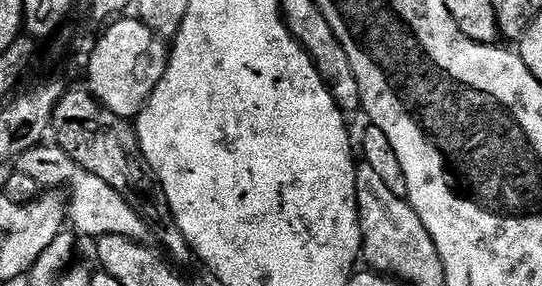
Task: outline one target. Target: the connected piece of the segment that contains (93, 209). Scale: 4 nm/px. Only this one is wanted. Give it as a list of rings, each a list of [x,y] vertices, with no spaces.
[[[44,143],[35,149],[25,151],[25,155],[19,157],[17,169],[18,172],[29,175],[32,179],[37,179],[37,183],[44,190],[64,191],[63,189],[67,189],[68,194],[66,193],[66,196],[69,198],[69,221],[72,226],[75,224],[76,230],[74,229],[74,232],[78,234],[80,238],[83,236],[98,239],[108,237],[109,235],[121,235],[122,237],[129,238],[130,241],[138,241],[140,243],[148,240],[146,237],[149,225],[148,222],[144,221],[142,215],[139,214],[120,193],[113,191],[113,187],[109,187],[109,183],[105,183],[105,179],[97,179],[97,175],[87,173],[85,167],[81,167],[64,149],[59,148],[58,144]]]

